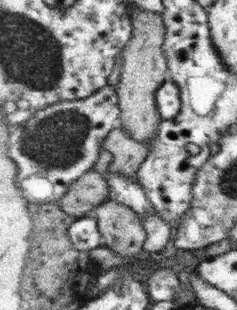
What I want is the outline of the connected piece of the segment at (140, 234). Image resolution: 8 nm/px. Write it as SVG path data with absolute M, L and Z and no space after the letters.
M108 200L94 210L93 216L109 250L125 259L137 258L144 250L148 234L137 211Z

